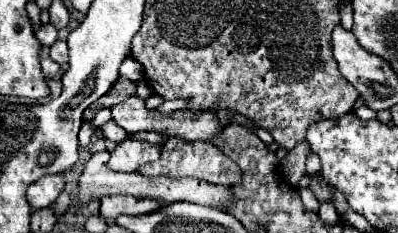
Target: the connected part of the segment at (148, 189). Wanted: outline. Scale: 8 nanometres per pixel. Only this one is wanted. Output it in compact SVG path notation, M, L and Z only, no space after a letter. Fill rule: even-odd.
M105 151L93 153L91 161L87 163L85 171L79 177L79 199L89 201L91 197L105 197L105 195L135 195L135 197L151 197L151 199L161 199L165 203L175 203L175 201L191 201L199 205L229 205L231 203L231 191L229 187L223 185L209 185L203 181L195 179L169 179L169 177L145 177L139 173L115 173L107 167L107 155Z

